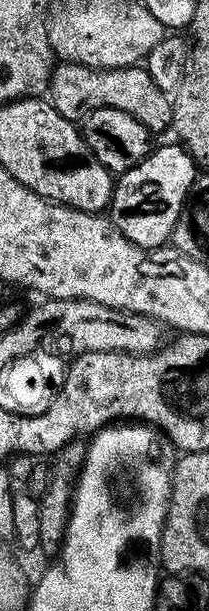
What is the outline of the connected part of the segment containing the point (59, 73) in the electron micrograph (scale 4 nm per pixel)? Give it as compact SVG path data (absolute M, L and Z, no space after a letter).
M60 62L51 72L49 101L57 109L57 113L61 113L61 117L72 121L78 120L88 111L108 107L121 109L137 117L137 121L141 121L141 125L145 125L153 133L171 127L172 96L157 89L153 77L149 77L147 68L143 65L106 71L100 67L86 67L80 63Z

